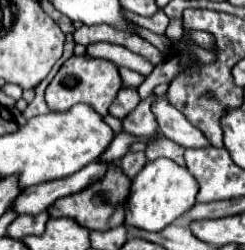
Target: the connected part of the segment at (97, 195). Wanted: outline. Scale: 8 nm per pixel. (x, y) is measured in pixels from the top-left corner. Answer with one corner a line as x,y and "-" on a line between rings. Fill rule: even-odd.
115,165
107,171
107,175
93,183
91,187
75,193
75,195
69,195
69,197
61,197
57,199
49,209
49,217
67,217
67,219
73,219
77,221
81,227
89,229
89,231
107,231
107,229
113,229
113,227
119,227
123,225
123,203
129,195
129,179
121,173
121,169

